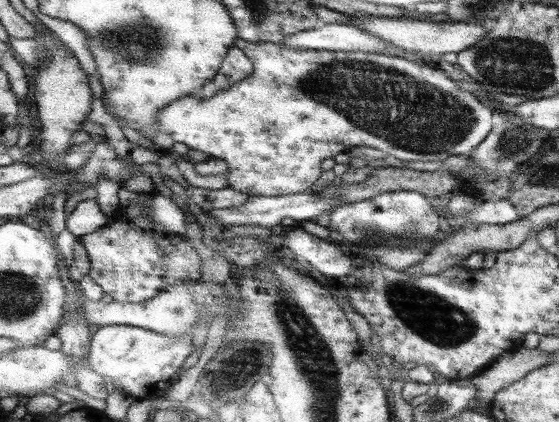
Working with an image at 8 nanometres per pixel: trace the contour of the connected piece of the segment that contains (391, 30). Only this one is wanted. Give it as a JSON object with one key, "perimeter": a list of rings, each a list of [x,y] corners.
{"perimeter":[[[408,17],[364,18],[364,20],[351,21],[350,24],[386,40],[389,44],[389,50],[406,50],[406,52],[422,54],[422,56],[438,56],[438,54],[446,54],[446,52],[457,54],[476,44],[485,34],[483,24],[474,21],[454,22],[452,20],[432,23]]]}

